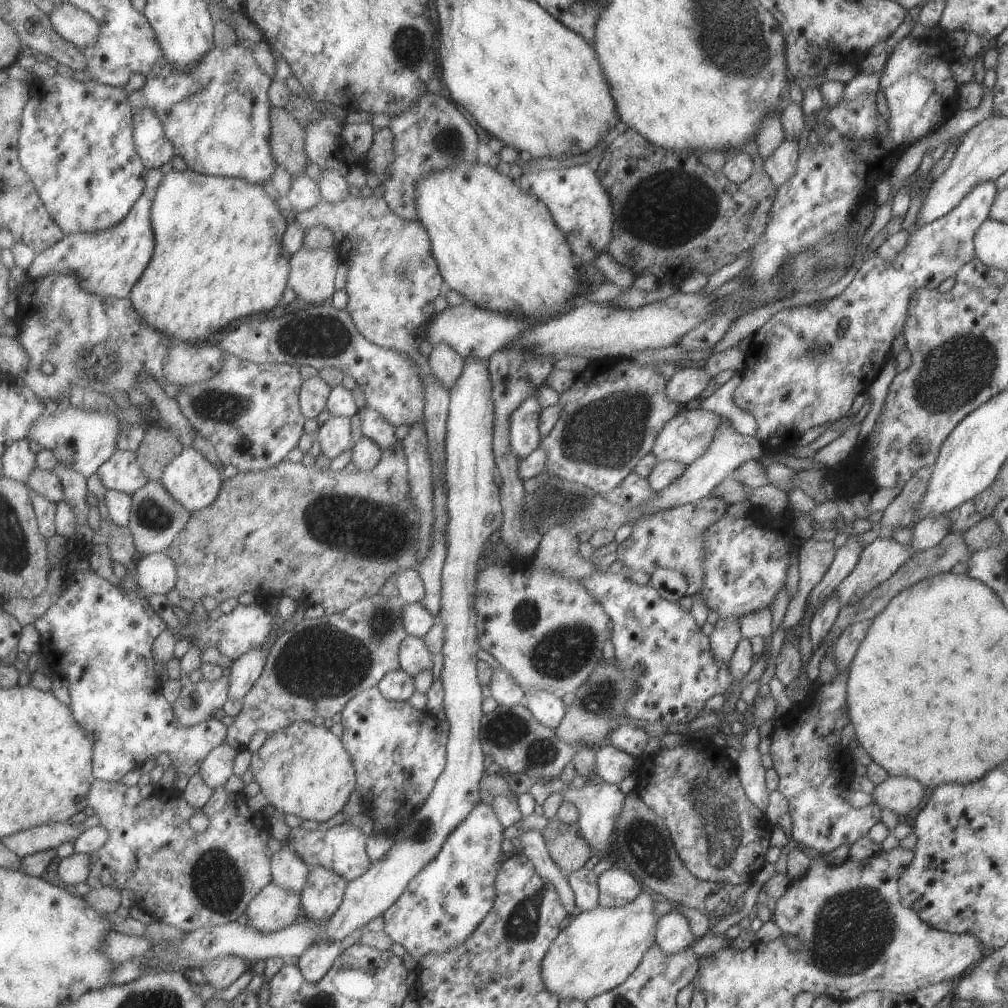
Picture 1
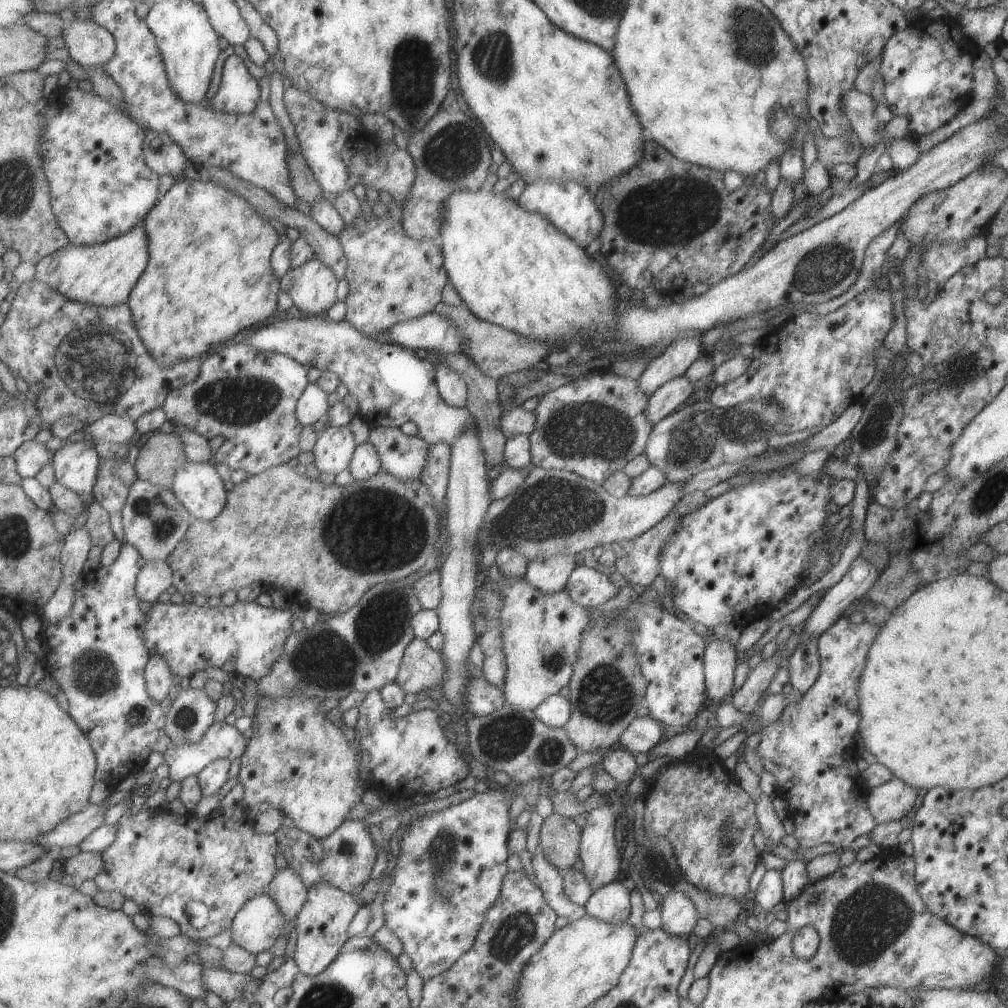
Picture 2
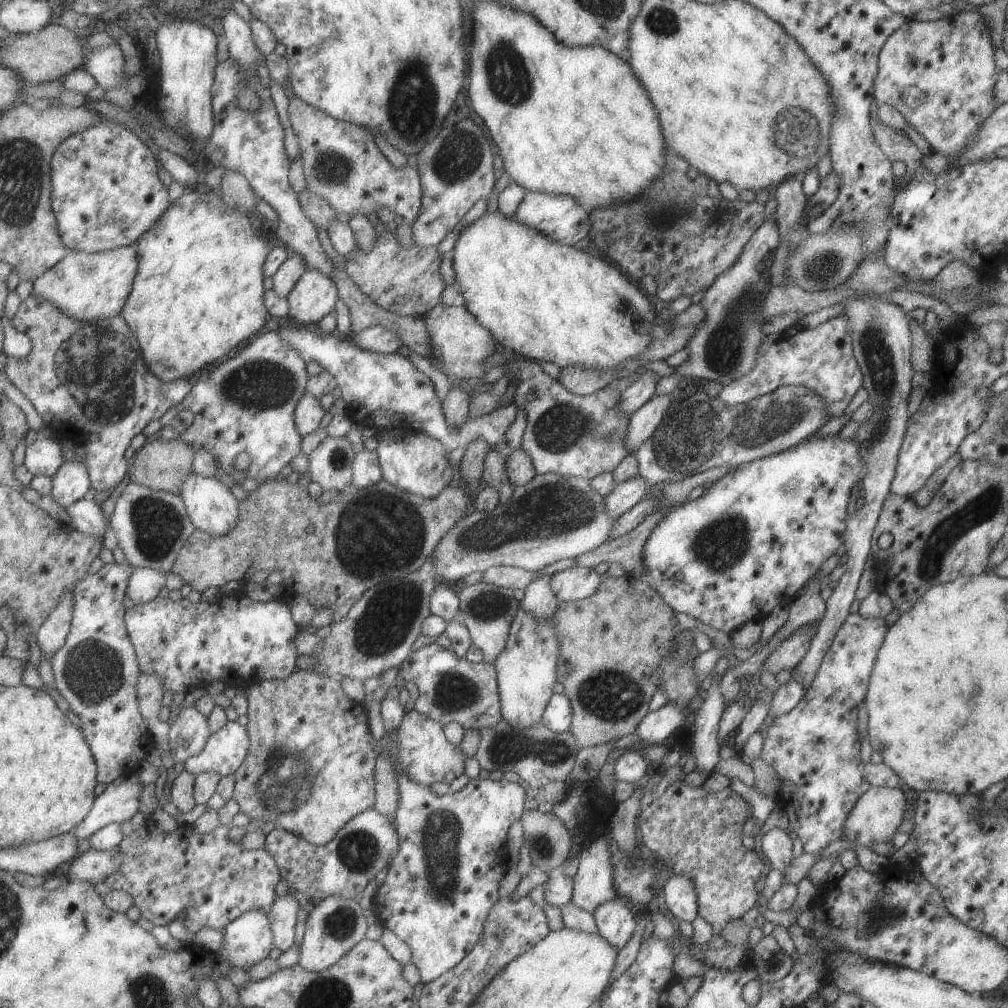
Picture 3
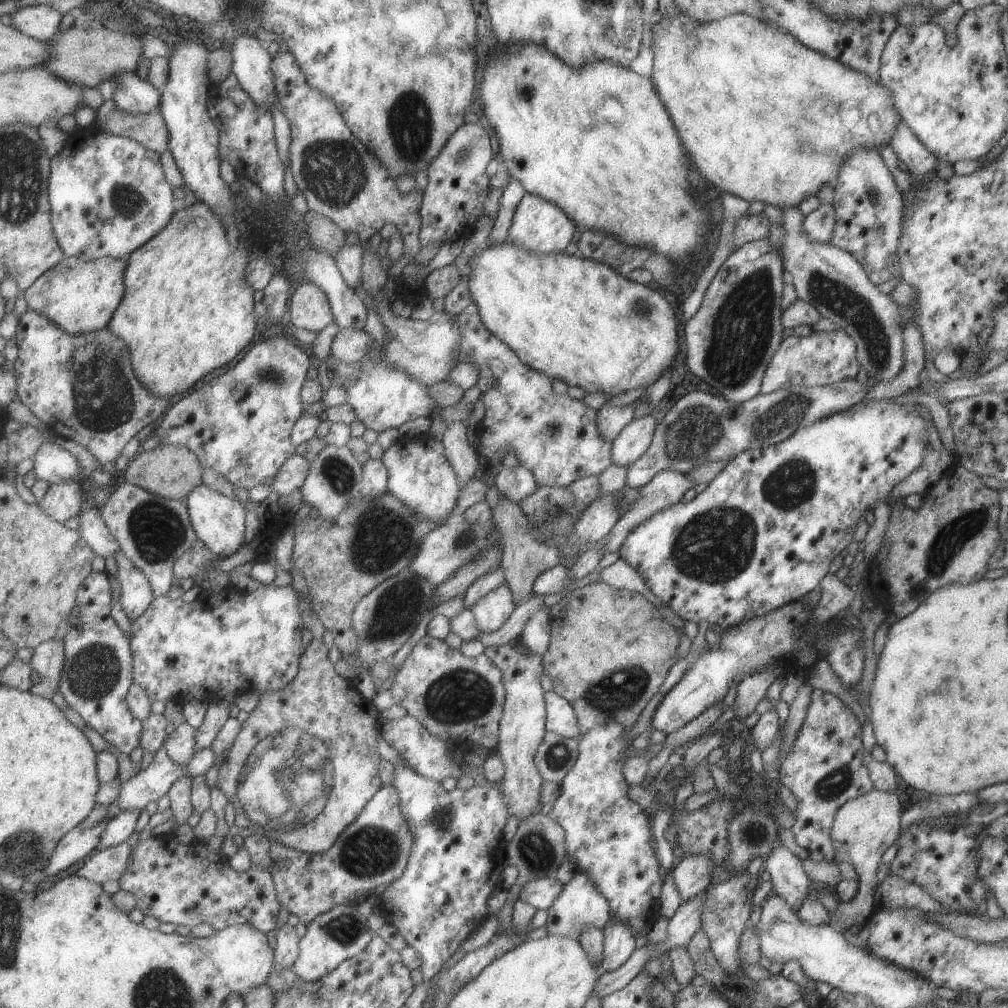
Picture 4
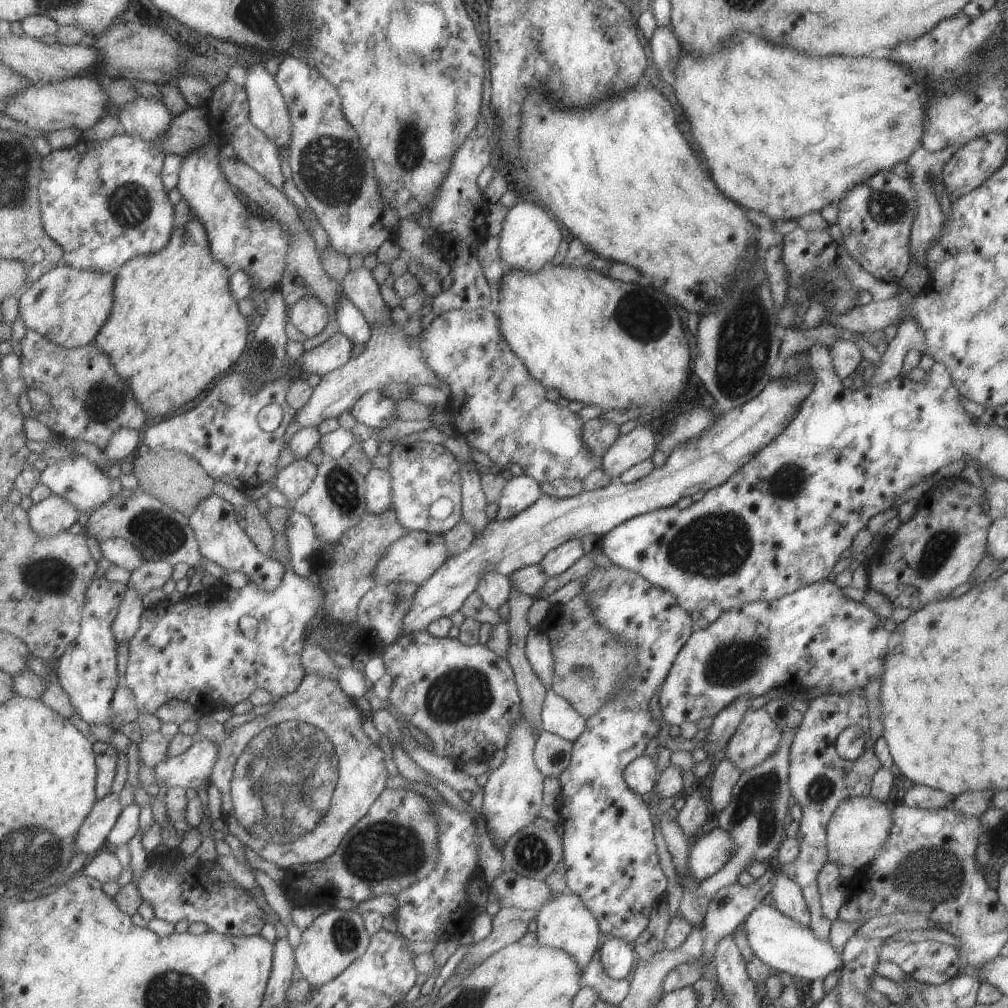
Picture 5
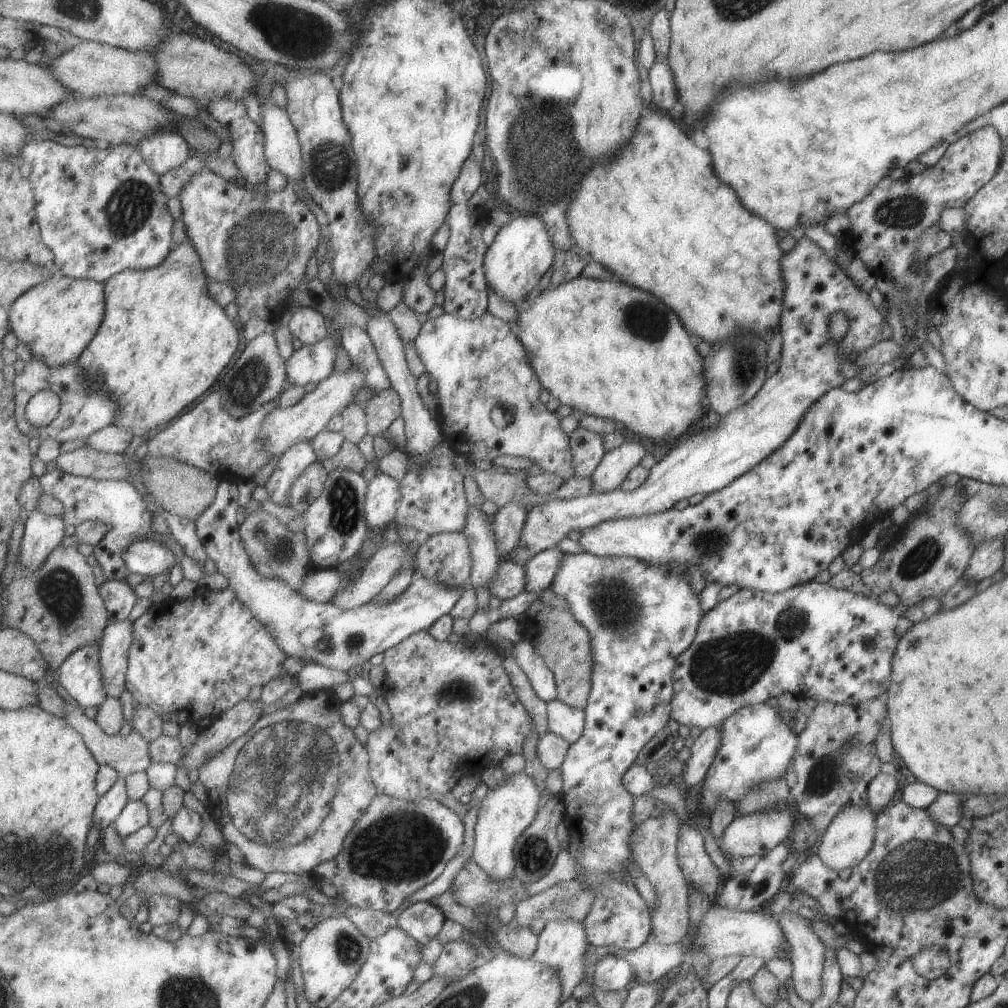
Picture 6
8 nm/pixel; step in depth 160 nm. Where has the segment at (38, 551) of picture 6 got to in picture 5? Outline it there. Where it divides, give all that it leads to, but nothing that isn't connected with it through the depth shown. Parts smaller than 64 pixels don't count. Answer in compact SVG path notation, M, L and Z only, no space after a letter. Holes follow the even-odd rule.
M55 493L43 502L33 504L28 513L33 530L42 538L58 535L69 530L75 522L84 520L80 510L72 502Z

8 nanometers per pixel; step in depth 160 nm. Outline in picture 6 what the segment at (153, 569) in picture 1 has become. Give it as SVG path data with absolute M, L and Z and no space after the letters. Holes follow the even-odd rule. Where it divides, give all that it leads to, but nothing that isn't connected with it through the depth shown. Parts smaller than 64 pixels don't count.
M129 620L109 623L100 646L102 675L108 698L121 698L127 690L128 652L133 641L134 626Z

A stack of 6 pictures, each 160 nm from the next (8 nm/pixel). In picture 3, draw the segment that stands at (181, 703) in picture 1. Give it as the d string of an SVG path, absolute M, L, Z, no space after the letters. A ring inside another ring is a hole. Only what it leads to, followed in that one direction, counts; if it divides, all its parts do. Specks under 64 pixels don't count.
M196 704L181 708L170 728L170 745L175 762L187 762L200 755L212 735L208 717L202 715Z

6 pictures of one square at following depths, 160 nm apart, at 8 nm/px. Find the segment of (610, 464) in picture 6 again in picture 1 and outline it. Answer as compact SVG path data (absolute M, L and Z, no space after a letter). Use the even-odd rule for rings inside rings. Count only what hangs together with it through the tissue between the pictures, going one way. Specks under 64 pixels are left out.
M701 367L678 369L665 384L665 396L679 405L691 406L710 379Z

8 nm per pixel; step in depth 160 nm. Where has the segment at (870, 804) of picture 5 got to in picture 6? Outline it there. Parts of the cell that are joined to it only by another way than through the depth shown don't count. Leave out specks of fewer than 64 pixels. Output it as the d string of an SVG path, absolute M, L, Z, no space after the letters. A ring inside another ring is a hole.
M846 806L822 832L816 843L816 855L825 866L835 872L843 868L851 868L859 864L869 852L874 839L874 816L867 806Z

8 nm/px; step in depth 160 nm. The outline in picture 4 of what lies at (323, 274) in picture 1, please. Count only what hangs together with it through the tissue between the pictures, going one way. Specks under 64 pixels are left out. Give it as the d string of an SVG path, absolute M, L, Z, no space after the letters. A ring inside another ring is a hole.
M305 281L292 294L288 322L313 332L321 332L335 321L332 304L320 285Z

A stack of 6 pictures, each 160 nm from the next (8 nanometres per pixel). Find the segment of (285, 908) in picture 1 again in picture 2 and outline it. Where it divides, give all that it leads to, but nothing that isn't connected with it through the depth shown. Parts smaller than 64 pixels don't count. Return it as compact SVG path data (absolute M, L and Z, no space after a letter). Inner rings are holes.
M261 895L245 903L237 913L228 941L259 954L273 948L285 923L286 918L272 896Z

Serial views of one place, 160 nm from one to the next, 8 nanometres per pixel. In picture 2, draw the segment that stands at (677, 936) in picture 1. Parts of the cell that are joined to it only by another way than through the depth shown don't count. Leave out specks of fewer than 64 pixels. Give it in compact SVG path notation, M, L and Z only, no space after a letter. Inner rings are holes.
M684 892L667 893L660 907L661 928L673 936L688 938L700 917L695 905Z

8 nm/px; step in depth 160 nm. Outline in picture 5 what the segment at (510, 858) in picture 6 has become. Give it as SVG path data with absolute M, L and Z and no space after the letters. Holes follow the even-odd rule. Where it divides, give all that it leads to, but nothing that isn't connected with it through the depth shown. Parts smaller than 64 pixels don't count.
M522 714L522 721L512 734L512 740L506 751L506 758L501 766L489 774L483 787L483 803L481 812L492 837L493 847L501 853L505 845L516 832L533 824L544 805L545 775L538 767L536 752L538 738L534 736L532 727Z

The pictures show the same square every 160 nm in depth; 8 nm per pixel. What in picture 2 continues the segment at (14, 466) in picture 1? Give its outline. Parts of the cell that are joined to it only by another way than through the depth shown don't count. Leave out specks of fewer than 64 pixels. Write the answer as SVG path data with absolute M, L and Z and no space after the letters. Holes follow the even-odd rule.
M37 440L27 441L19 447L15 454L17 459L18 471L24 479L36 477L41 470L54 460L54 453Z

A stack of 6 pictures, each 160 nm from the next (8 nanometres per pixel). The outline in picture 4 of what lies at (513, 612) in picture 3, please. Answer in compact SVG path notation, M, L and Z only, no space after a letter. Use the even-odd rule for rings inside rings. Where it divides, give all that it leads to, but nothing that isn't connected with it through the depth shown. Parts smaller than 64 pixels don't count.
M505 583L486 594L471 610L482 632L493 632L509 620L517 605L511 588Z

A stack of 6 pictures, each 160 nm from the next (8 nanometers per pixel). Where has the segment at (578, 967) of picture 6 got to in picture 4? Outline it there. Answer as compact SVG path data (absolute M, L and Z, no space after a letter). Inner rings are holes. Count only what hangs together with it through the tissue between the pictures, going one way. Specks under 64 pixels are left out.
M579 872L565 886L562 886L558 897L549 908L546 908L546 913L544 927L547 935L559 935L576 941L586 926L602 930L607 920L610 919L607 901L595 890L589 878Z

